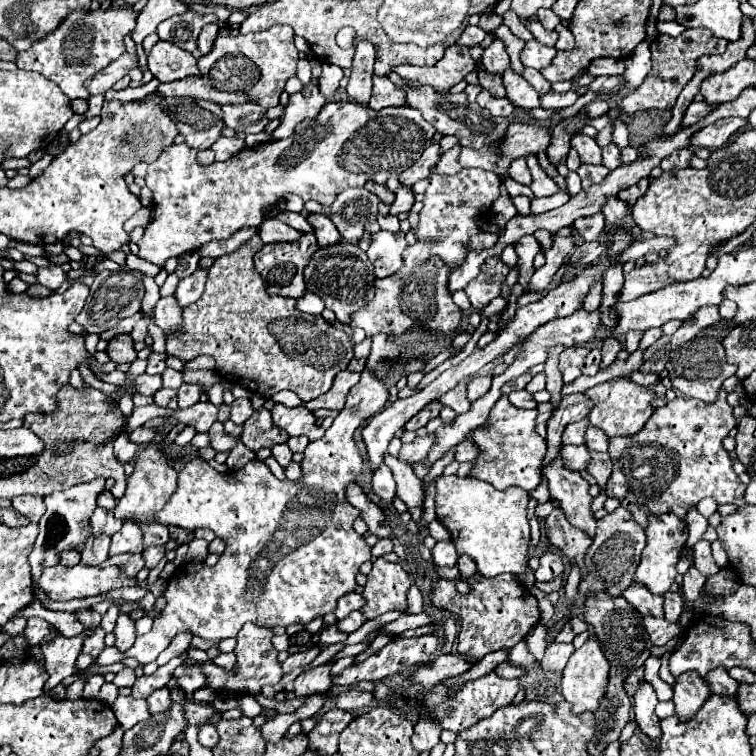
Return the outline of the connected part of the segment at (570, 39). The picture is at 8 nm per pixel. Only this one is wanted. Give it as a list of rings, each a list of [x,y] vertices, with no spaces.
[[[557,25],[555,31],[559,33],[559,41],[555,45],[559,51],[571,51],[571,49],[575,49],[575,37],[573,37],[573,33],[567,27]]]

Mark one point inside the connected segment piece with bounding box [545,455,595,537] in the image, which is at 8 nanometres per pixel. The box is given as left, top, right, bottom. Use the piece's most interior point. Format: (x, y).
(570, 489)

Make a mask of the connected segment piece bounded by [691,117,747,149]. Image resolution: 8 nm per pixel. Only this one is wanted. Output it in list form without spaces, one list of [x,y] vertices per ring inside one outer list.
[[[727,117],[723,121],[715,121],[713,125],[707,125],[705,129],[697,131],[691,139],[691,145],[693,147],[707,147],[707,149],[721,149],[745,125],[747,125],[747,121],[737,119],[737,117]]]

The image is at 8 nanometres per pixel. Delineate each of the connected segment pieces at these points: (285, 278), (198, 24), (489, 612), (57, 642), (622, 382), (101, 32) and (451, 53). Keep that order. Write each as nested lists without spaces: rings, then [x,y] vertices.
[[[303,233],[299,241],[295,243],[271,243],[259,253],[255,253],[255,269],[267,283],[267,293],[271,295],[283,295],[283,297],[293,297],[299,299],[305,295],[305,281],[303,281],[303,269],[311,255],[317,249],[317,241],[313,233]]]
[[[187,11],[165,19],[157,27],[157,35],[159,39],[175,43],[177,47],[193,53],[197,49],[197,35],[207,23],[217,23],[217,15],[199,15],[197,11]]]
[[[479,573],[471,579],[465,579],[473,591],[463,595],[455,589],[455,583],[449,579],[439,579],[433,591],[433,605],[459,617],[461,631],[459,631],[459,645],[457,651],[471,659],[481,659],[491,651],[499,651],[505,647],[515,647],[541,619],[541,611],[537,599],[525,589],[519,579],[511,573],[499,575],[495,579],[485,579]]]
[[[85,629],[81,635],[71,637],[71,639],[57,635],[51,643],[41,645],[43,655],[45,655],[45,671],[49,673],[49,679],[45,683],[45,693],[57,687],[65,677],[79,673],[79,669],[75,667],[75,659],[81,653],[83,639],[89,637],[91,633],[93,633],[91,629]]]
[[[617,377],[617,379],[605,381],[601,385],[595,385],[595,387],[587,389],[585,395],[593,401],[593,409],[589,413],[591,425],[603,429],[609,437],[627,437],[627,435],[639,433],[639,429],[643,429],[645,421],[655,411],[653,399],[657,397],[655,391],[633,383],[629,377]]]
[[[107,9],[107,11],[73,11],[67,15],[61,25],[37,41],[31,49],[19,53],[17,65],[19,69],[25,71],[37,71],[55,85],[69,97],[69,99],[89,99],[91,93],[87,91],[85,83],[105,69],[111,61],[121,57],[125,53],[123,37],[135,29],[135,19],[137,13],[133,9]]]
[[[451,45],[445,49],[445,55],[433,67],[397,65],[393,71],[403,79],[423,81],[423,85],[431,85],[433,89],[439,89],[439,93],[447,93],[473,69],[475,61],[469,55],[469,49],[463,49],[461,45]]]

